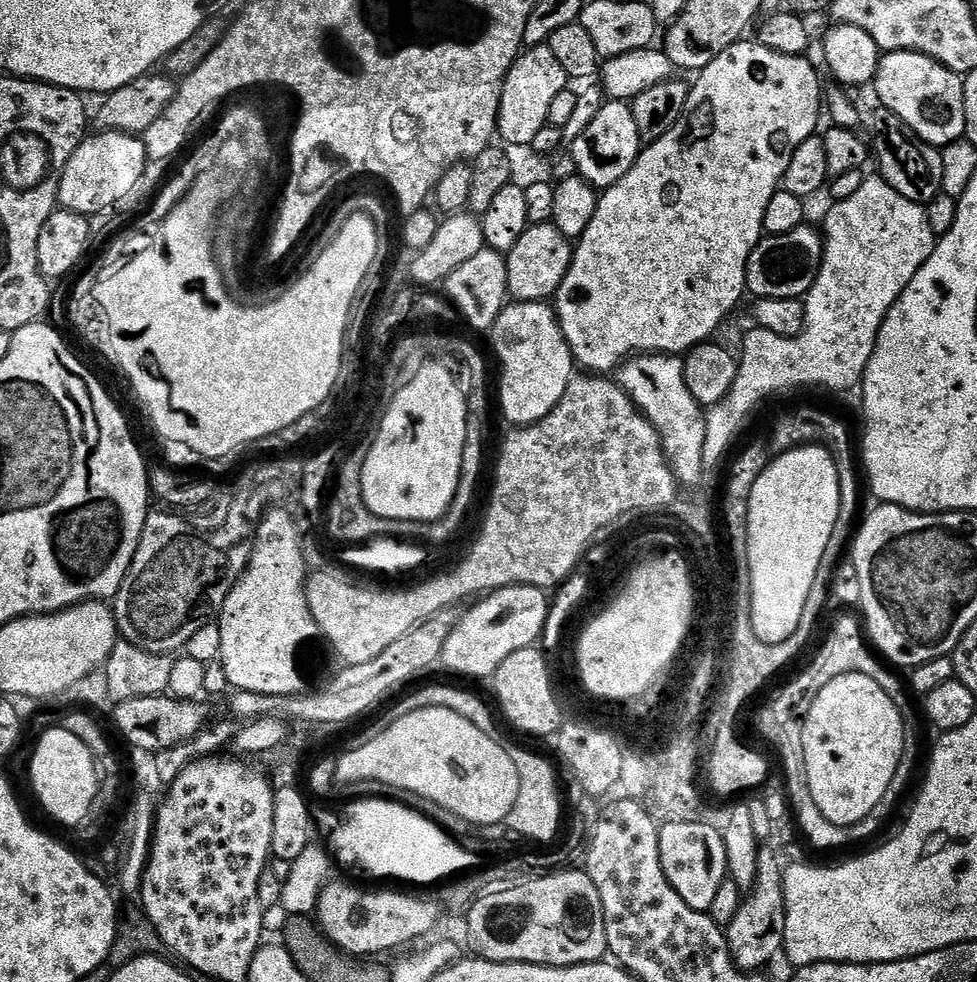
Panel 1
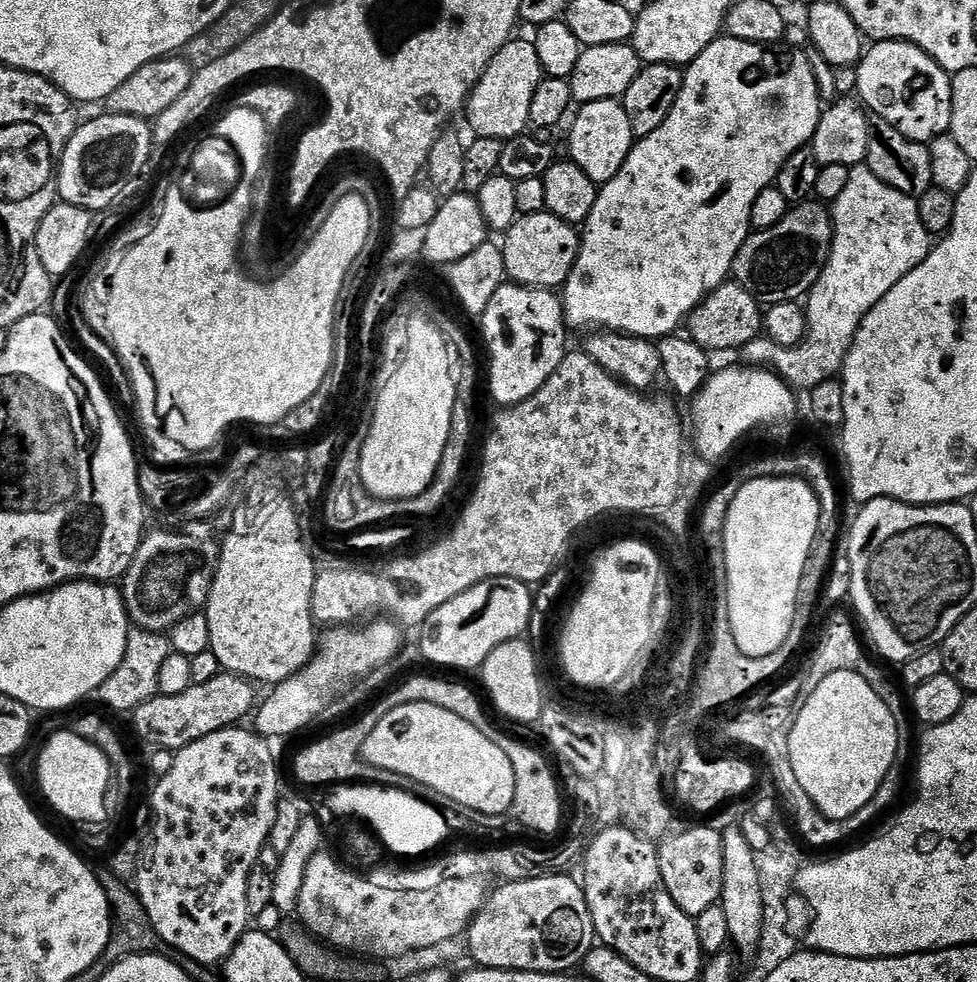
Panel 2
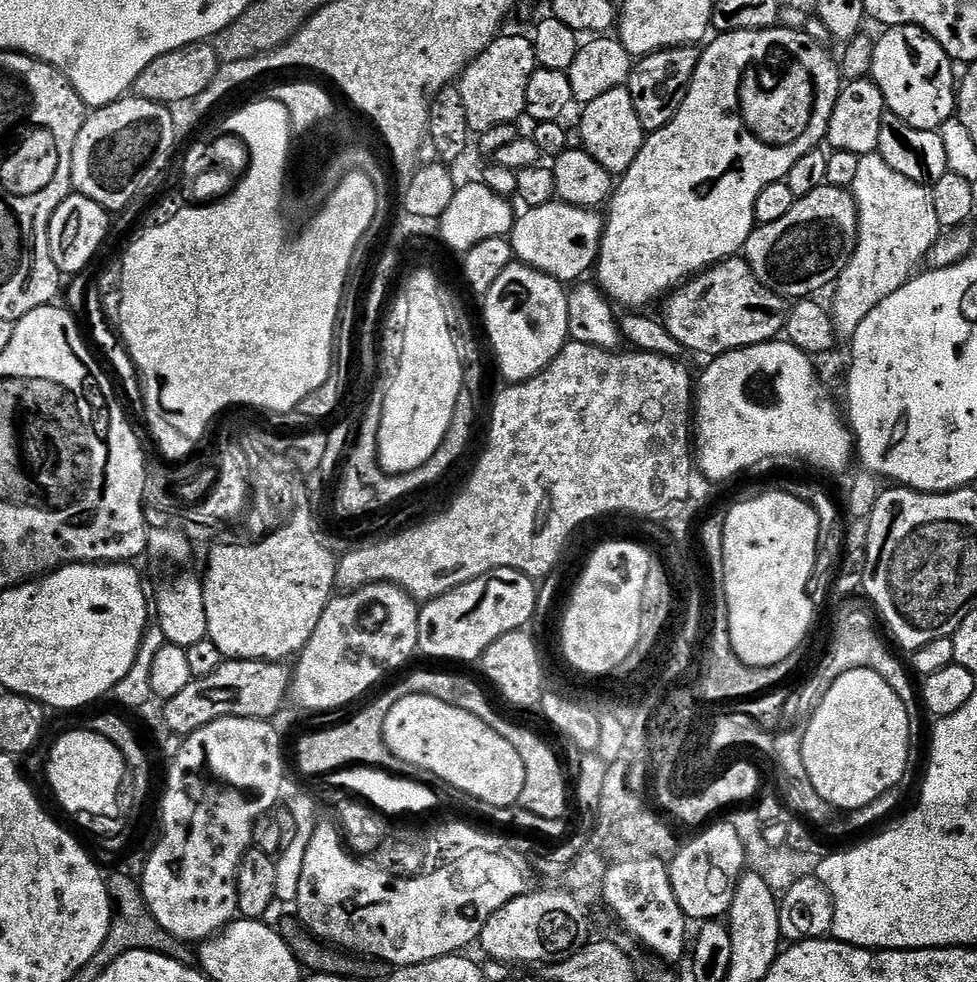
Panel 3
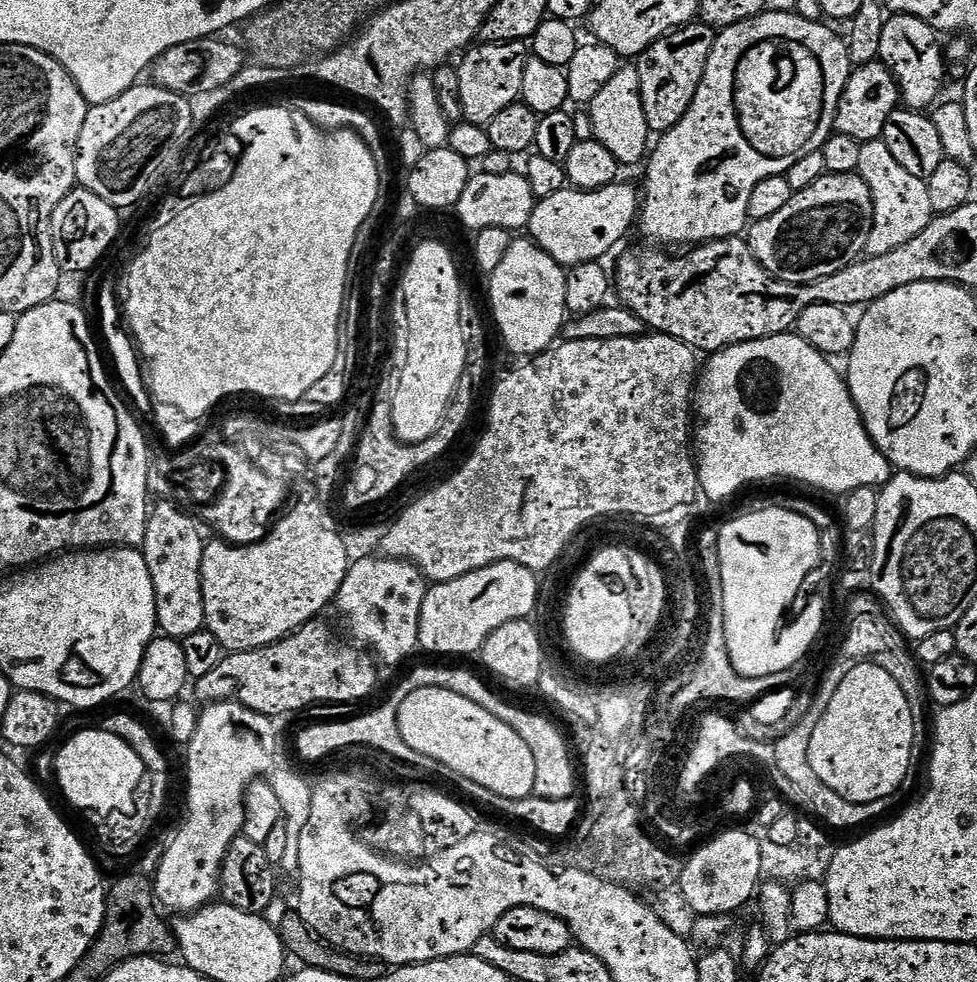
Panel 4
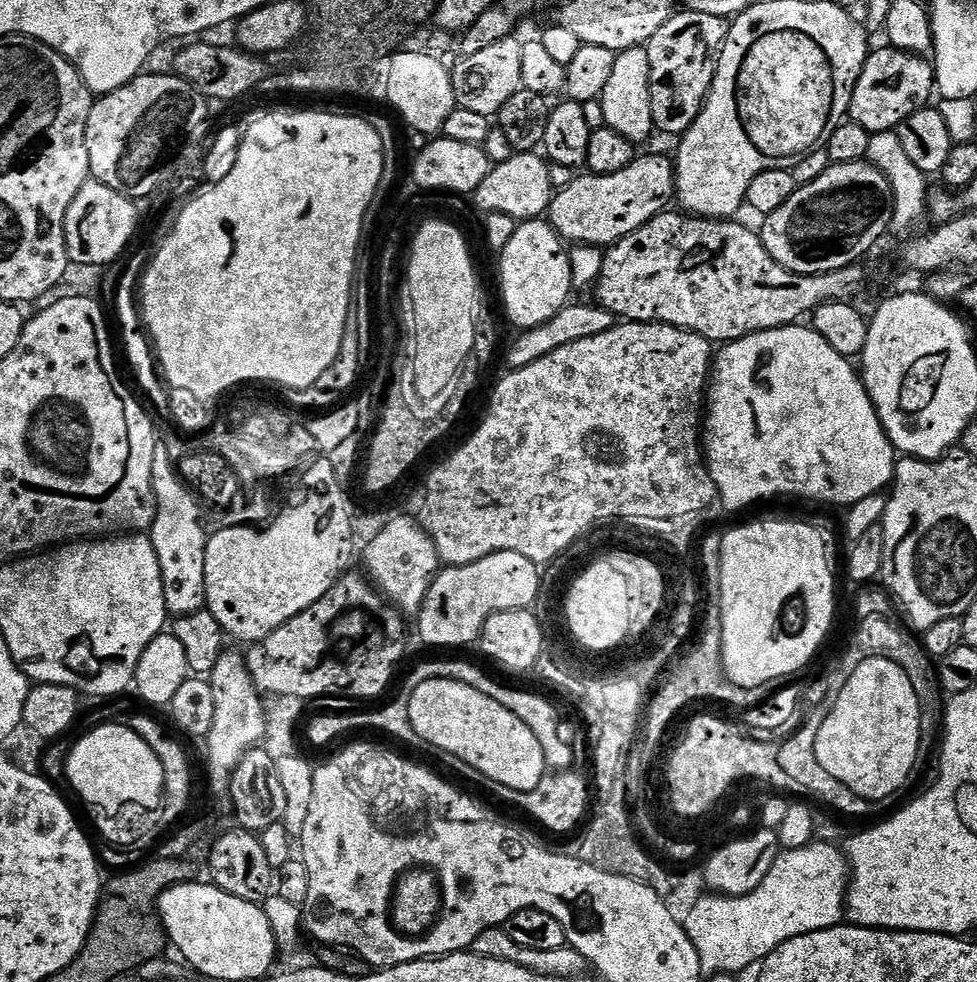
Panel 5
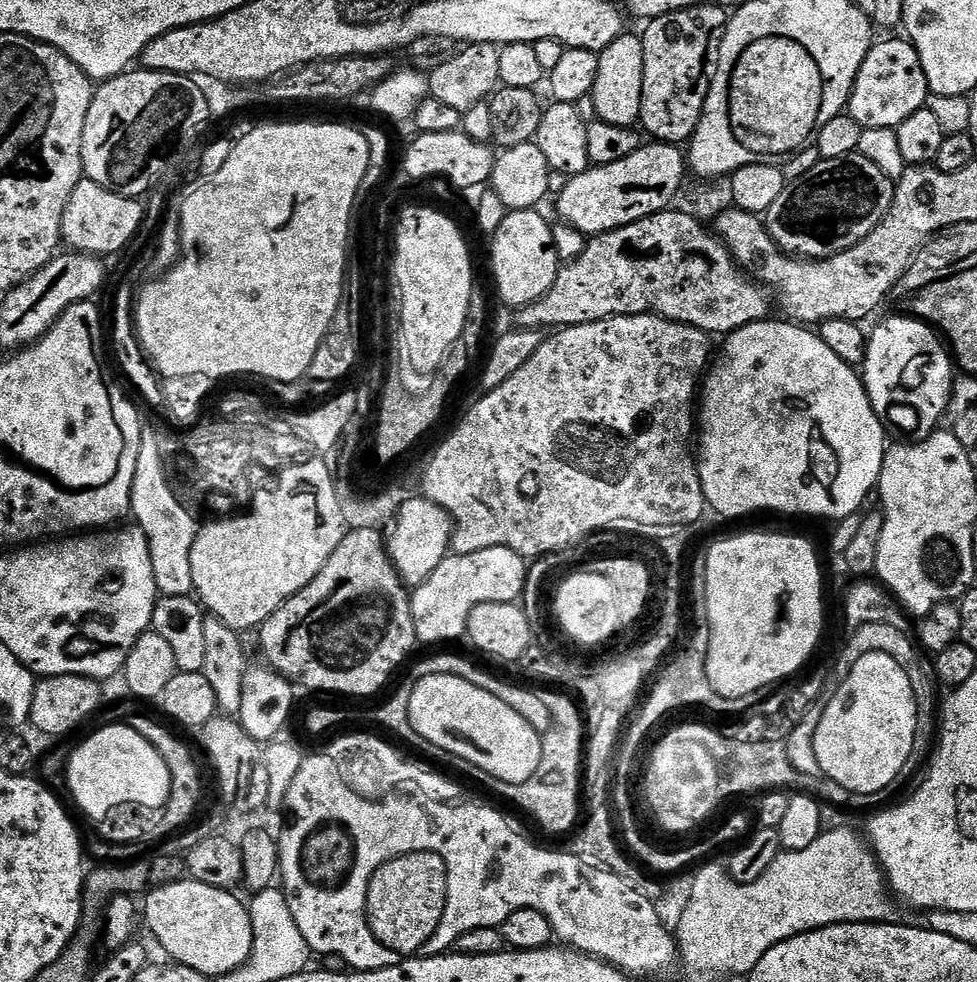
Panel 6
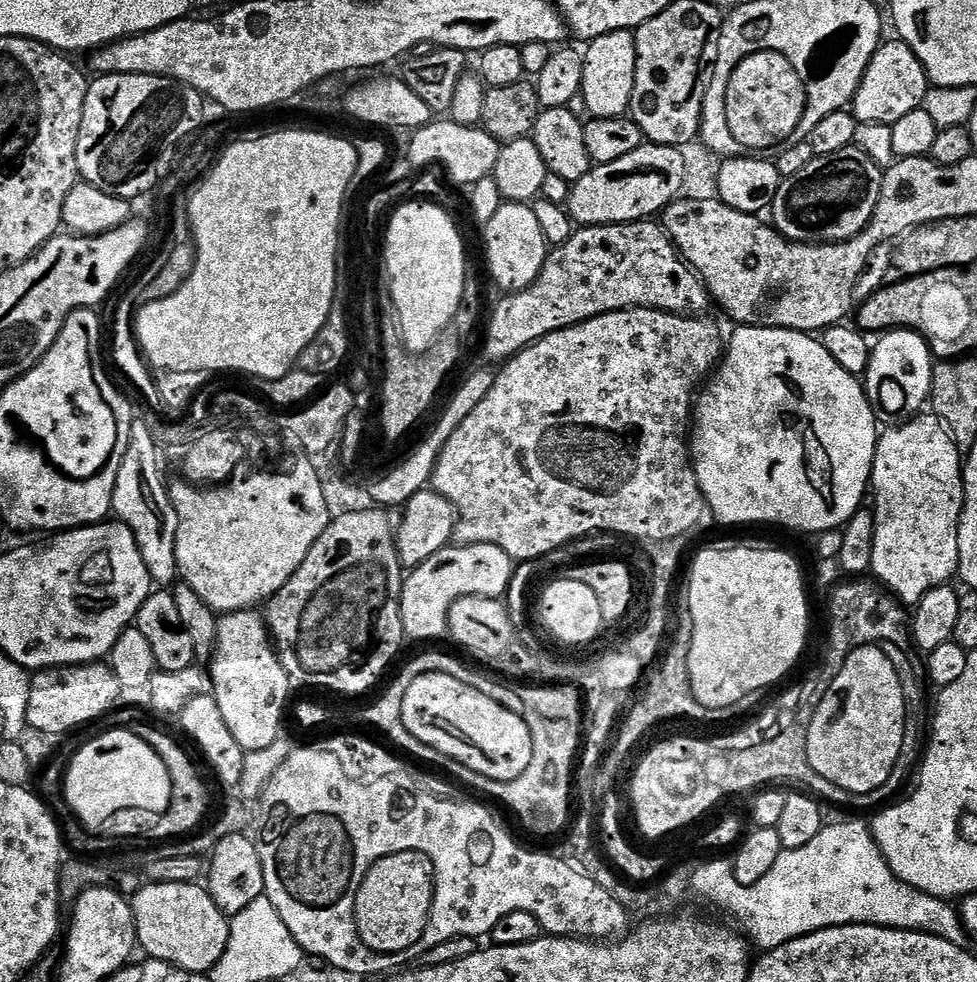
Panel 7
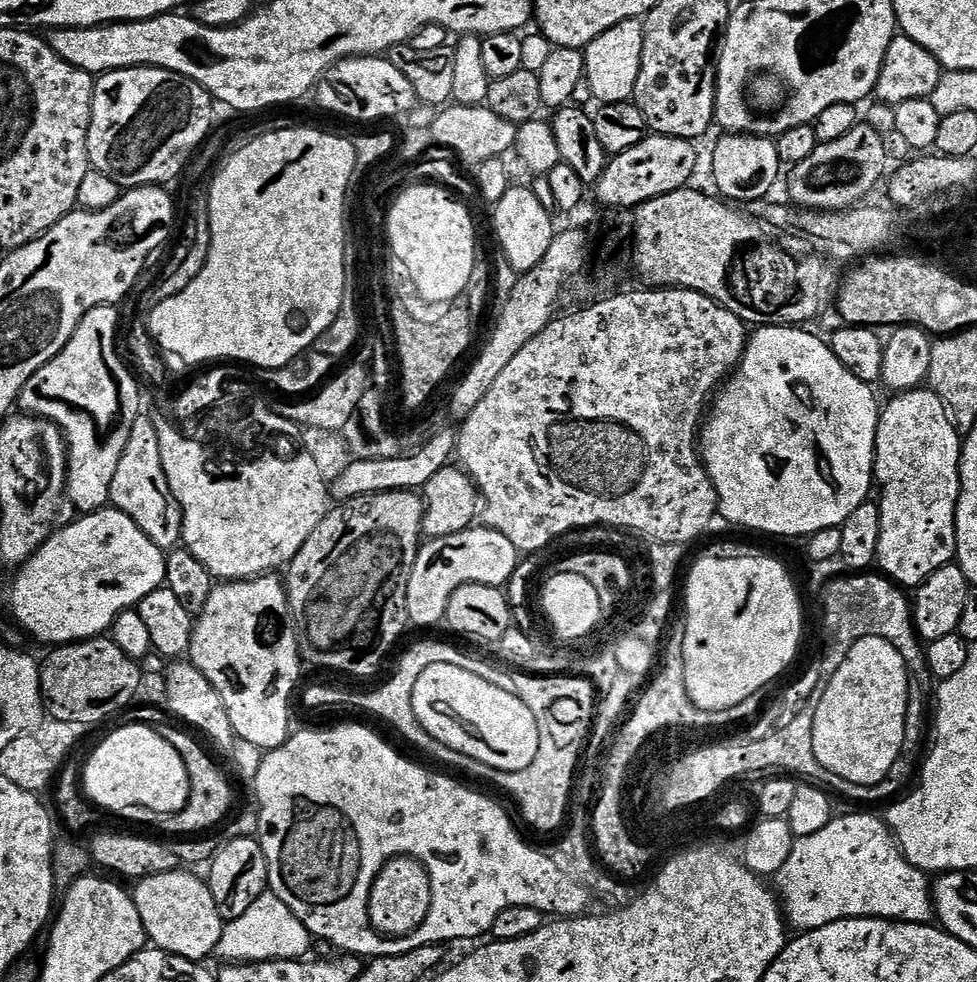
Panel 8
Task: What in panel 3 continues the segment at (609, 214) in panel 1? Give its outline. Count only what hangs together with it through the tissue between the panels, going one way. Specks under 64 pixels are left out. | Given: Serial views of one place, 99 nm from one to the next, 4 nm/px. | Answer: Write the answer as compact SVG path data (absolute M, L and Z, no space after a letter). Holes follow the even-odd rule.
M777 26L775 28L759 28L756 31L730 31L715 38L716 41L701 51L700 61L694 70L694 78L688 83L684 93L684 101L680 103L678 114L662 130L651 133L645 139L642 150L638 150L638 158L619 177L610 197L612 213L607 213L604 225L604 240L600 243L600 260L605 264L604 273L598 278L603 291L613 301L621 300L632 310L640 310L643 304L652 304L656 299L667 297L673 290L681 287L694 276L699 276L708 268L721 264L729 256L737 255L750 238L752 229L757 227L756 203L758 194L766 190L766 186L781 183L784 175L791 170L792 164L802 159L816 143L823 141L828 135L828 123L834 114L834 106L840 97L842 77L837 57L831 56L808 30ZM620 259L628 263L625 272L616 272L615 264Z

